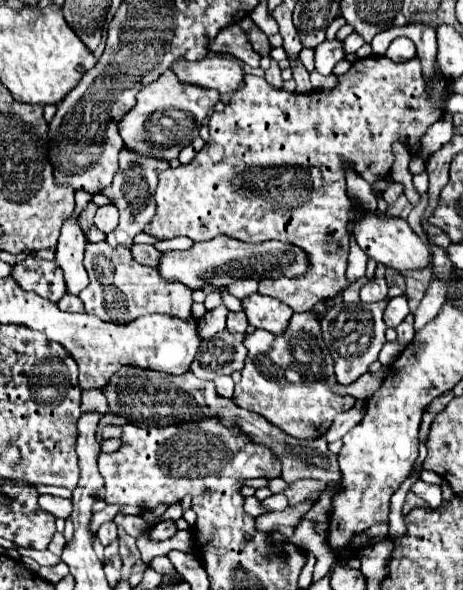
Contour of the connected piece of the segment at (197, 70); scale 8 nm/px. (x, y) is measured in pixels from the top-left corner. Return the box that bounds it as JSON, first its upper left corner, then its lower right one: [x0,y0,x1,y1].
[170,55,242,94]

